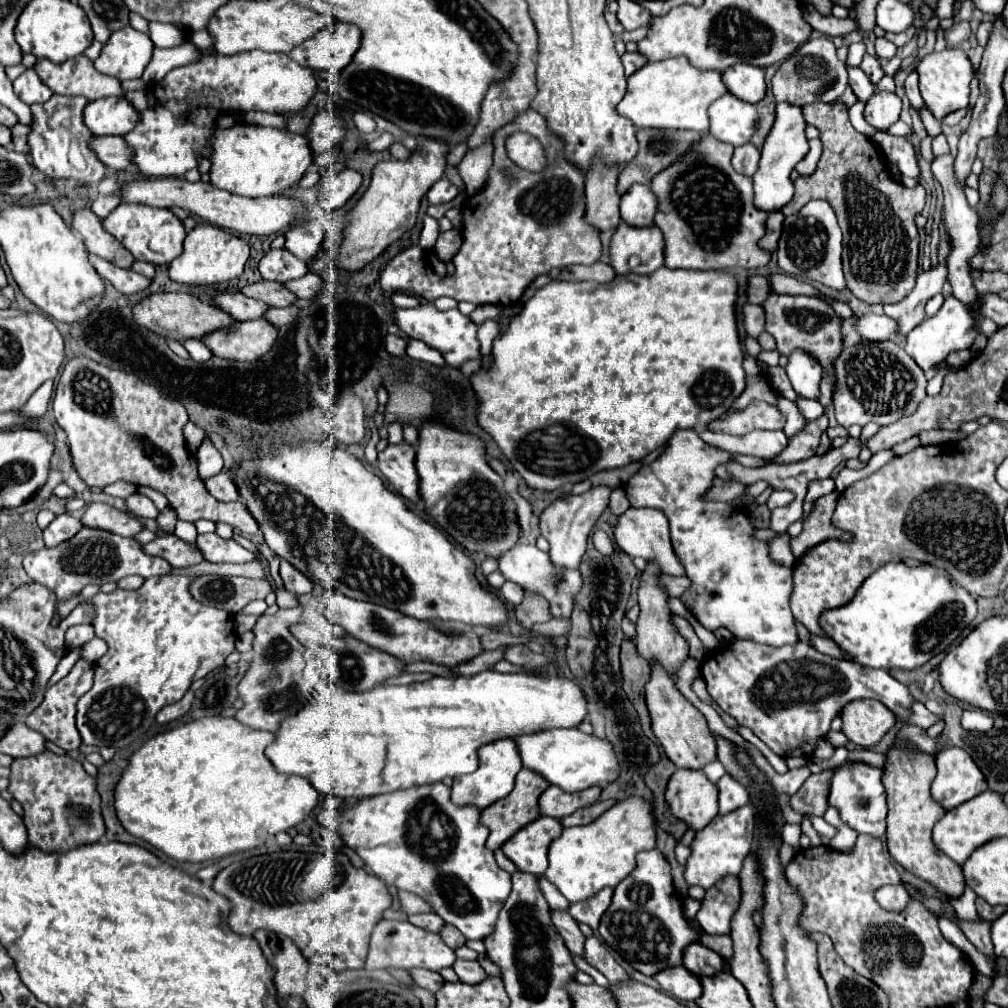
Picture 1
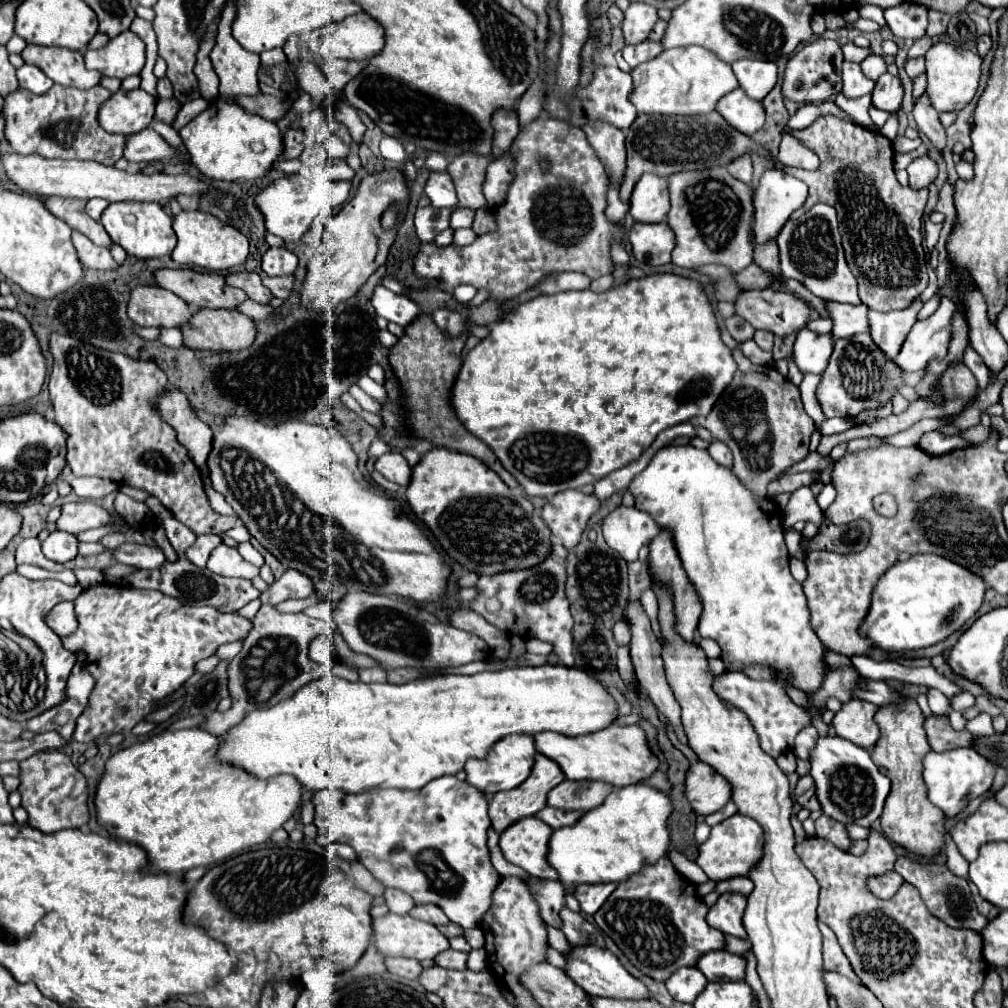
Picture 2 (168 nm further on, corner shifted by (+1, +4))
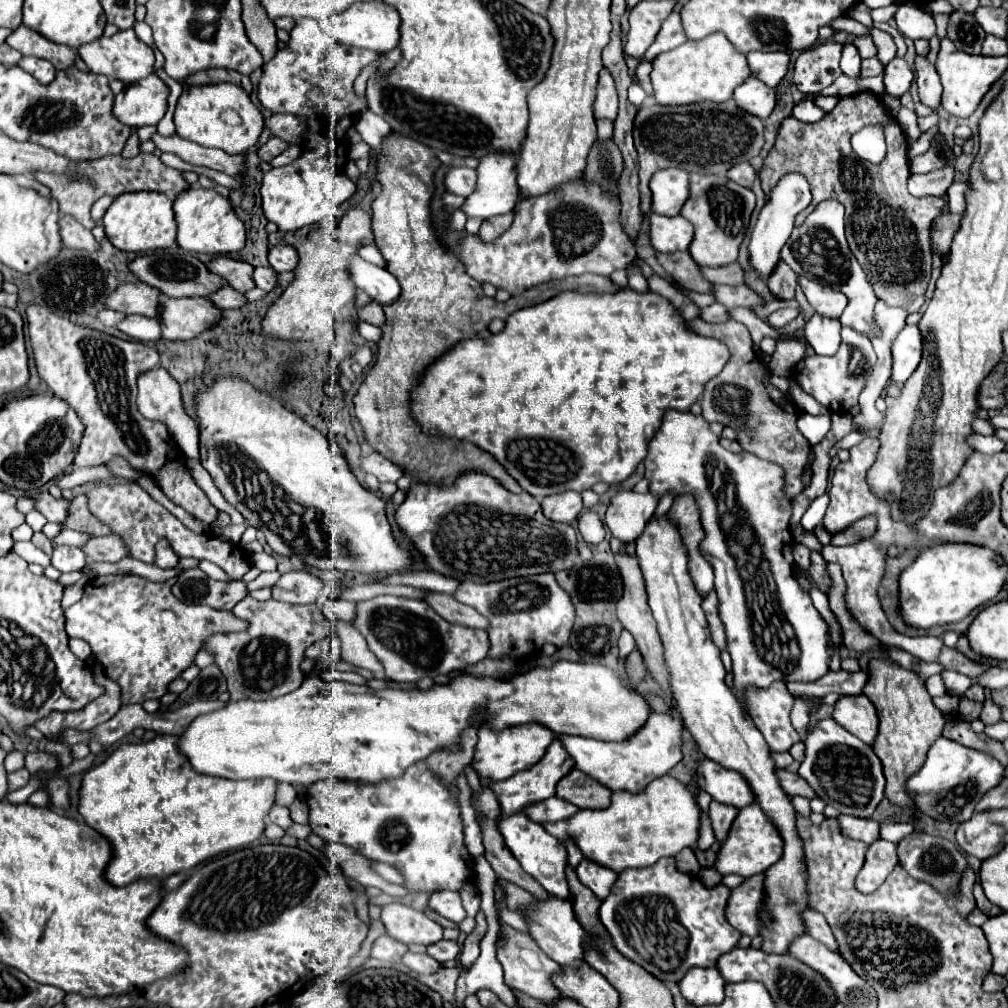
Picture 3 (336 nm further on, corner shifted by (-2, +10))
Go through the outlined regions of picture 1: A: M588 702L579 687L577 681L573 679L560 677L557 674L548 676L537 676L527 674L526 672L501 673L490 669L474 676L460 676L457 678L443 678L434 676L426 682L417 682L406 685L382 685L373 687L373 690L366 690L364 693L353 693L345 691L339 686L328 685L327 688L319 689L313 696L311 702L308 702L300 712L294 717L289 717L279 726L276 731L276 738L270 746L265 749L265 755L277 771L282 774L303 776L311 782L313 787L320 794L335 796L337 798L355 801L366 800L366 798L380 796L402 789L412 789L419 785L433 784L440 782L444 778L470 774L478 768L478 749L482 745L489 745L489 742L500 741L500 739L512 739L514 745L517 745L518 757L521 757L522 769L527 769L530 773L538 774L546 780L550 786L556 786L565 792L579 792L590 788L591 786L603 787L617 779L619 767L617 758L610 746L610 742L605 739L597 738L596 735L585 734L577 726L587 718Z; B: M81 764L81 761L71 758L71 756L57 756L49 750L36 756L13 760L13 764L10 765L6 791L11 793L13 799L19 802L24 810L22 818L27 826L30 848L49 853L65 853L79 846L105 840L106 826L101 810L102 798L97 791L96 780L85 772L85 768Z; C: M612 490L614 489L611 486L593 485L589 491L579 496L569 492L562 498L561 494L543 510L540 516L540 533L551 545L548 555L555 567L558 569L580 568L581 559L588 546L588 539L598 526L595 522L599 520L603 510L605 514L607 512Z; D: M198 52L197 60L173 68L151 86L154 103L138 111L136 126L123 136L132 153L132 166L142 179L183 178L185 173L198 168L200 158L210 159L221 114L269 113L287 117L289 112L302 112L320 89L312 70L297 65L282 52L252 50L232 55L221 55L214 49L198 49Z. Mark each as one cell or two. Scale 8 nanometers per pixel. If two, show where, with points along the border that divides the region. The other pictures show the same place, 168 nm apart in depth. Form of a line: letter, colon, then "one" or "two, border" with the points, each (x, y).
A: two, border (576, 727), (542, 729), (539, 732), (525, 733), (511, 738)
B: one
C: one
D: one

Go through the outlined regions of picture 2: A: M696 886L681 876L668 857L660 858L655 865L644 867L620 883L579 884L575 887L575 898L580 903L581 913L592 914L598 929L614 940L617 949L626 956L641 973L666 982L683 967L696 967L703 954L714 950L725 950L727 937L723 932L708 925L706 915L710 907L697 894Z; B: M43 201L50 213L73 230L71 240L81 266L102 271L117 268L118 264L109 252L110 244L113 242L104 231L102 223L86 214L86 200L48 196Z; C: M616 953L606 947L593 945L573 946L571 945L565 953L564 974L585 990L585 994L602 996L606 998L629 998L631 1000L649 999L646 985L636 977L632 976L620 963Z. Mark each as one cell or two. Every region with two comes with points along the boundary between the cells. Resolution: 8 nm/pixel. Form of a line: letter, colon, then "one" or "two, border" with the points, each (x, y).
A: two, border (617, 883), (606, 900), (592, 914)
B: two, border (73, 231), (75, 229), (83, 233), (94, 243), (108, 248)
C: one

